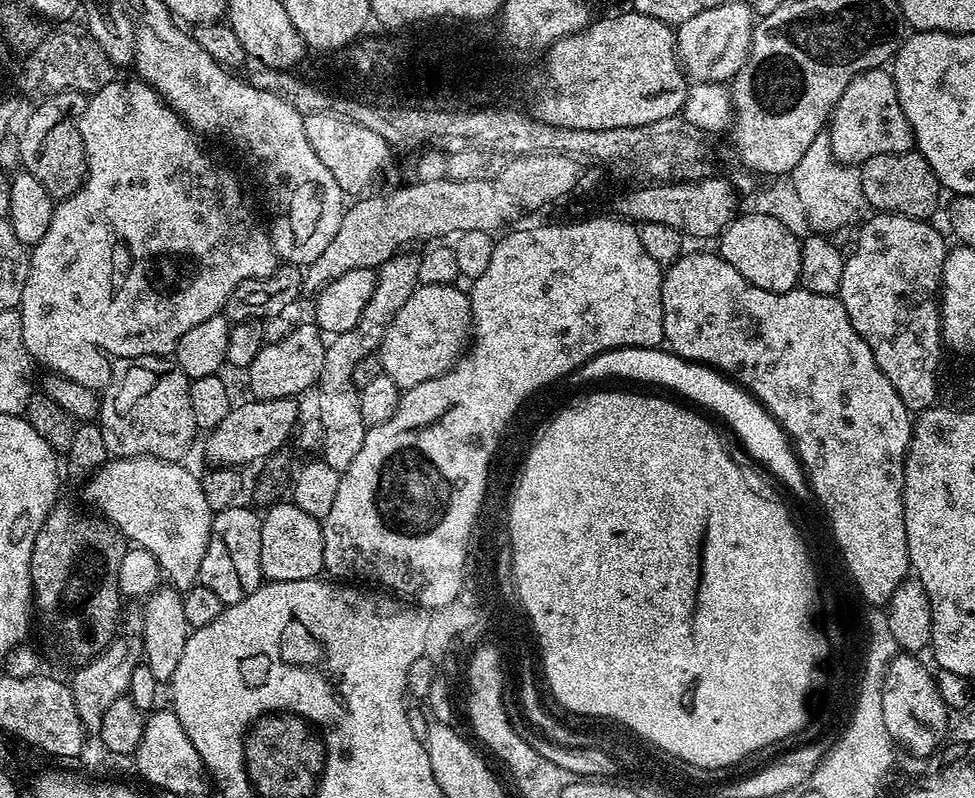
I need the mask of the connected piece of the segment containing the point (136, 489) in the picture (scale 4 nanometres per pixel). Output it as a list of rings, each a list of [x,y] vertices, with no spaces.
[[[149,456],[112,458],[95,469],[96,477],[88,484],[95,511],[124,540],[154,554],[161,573],[172,579],[171,587],[176,590],[187,590],[199,581],[202,554],[206,554],[210,542],[214,515],[202,494],[200,476],[184,466]]]

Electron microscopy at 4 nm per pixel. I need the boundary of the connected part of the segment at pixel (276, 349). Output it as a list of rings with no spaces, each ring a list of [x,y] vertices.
[[[308,322],[301,328],[293,330],[289,336],[284,336],[281,340],[265,343],[264,349],[254,358],[254,362],[246,369],[248,376],[248,388],[252,391],[251,395],[257,400],[287,400],[299,397],[299,392],[304,392],[308,387],[315,385],[322,374],[322,358],[326,347],[325,337],[322,335],[315,323]]]

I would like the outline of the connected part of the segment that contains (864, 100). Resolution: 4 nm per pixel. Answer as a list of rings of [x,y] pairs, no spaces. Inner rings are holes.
[[[887,67],[871,68],[846,86],[846,94],[842,94],[832,112],[826,139],[833,156],[841,164],[849,166],[859,166],[866,158],[874,158],[878,154],[898,154],[913,147],[910,122],[906,122],[906,114],[902,114],[896,83]]]

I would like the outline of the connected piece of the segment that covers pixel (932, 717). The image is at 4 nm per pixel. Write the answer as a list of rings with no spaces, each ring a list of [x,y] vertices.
[[[899,654],[893,658],[885,674],[882,705],[886,727],[901,749],[904,747],[916,756],[931,757],[945,743],[950,709],[936,685],[933,669],[928,669],[920,658],[912,654]]]

